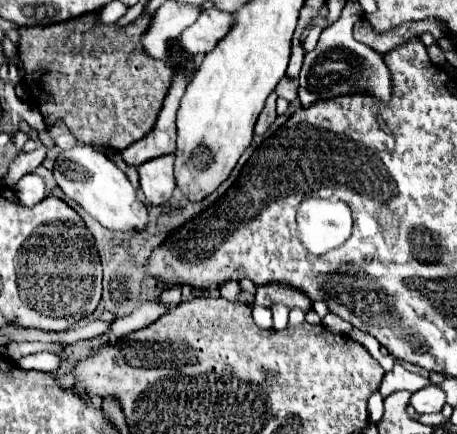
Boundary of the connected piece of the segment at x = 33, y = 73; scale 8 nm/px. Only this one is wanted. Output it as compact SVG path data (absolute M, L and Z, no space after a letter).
M92 16L52 26L20 28L18 50L28 72L24 86L48 124L62 118L78 142L124 150L152 130L170 88L172 72L176 68L192 72L192 56L184 54L178 44L170 44L172 60L168 64L144 56L136 48L136 36L148 26L148 16L140 16L124 28L92 24Z

